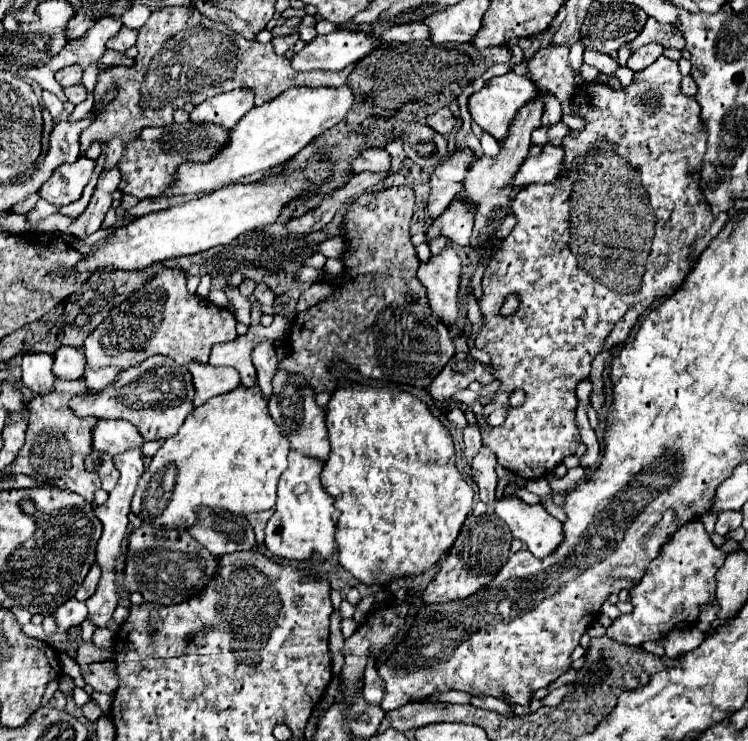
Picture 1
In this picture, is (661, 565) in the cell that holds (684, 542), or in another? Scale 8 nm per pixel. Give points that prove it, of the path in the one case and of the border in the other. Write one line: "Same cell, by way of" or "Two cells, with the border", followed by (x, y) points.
Same cell, by way of (665, 562)

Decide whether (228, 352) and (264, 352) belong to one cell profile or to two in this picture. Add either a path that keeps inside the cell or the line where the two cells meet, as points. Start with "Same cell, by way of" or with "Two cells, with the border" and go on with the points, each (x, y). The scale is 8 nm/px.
Two cells, with the border (256, 384), (256, 369), (253, 367), (251, 357), (252, 350), (261, 341), (274, 341)

